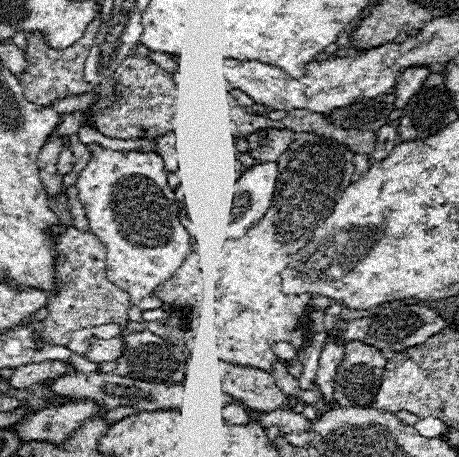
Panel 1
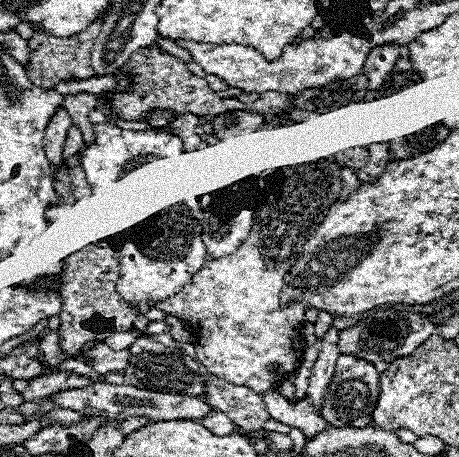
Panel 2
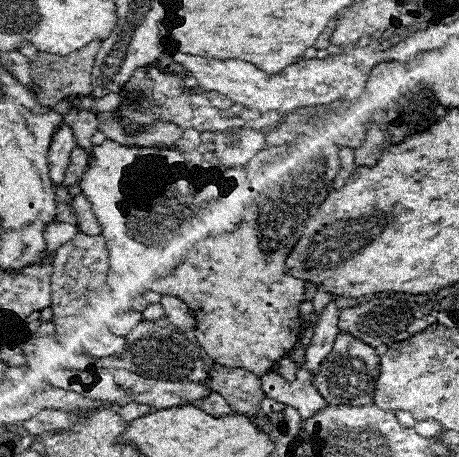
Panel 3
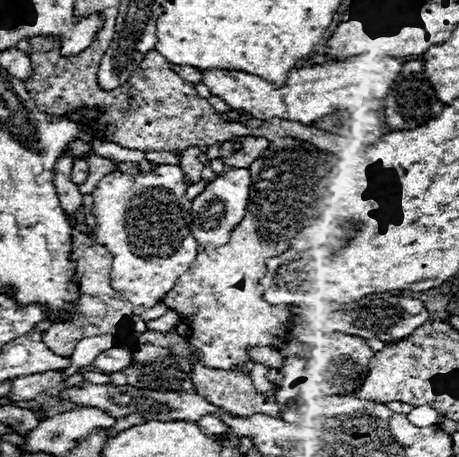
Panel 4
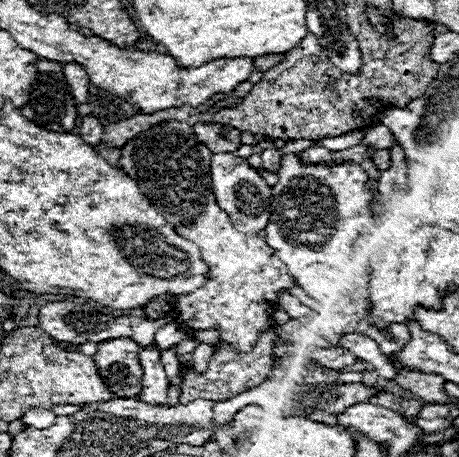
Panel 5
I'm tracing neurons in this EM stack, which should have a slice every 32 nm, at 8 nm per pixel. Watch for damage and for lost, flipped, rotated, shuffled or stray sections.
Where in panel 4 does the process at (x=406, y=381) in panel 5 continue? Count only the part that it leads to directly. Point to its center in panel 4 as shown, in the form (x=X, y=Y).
(x=25, y=389)

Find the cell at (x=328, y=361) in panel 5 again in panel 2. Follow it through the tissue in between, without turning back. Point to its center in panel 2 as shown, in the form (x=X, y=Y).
(x=106, y=360)

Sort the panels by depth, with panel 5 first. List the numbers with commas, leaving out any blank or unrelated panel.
5, 4, 1, 2, 3

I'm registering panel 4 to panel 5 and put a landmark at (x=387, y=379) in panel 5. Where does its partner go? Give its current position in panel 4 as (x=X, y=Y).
(x=66, y=383)

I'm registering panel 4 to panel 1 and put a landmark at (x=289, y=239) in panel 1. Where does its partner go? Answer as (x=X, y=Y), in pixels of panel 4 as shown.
(x=270, y=247)

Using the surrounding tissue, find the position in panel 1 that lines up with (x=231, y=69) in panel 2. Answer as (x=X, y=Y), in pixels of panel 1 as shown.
(x=255, y=84)

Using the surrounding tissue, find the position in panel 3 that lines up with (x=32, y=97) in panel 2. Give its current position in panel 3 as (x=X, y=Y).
(x=34, y=118)

